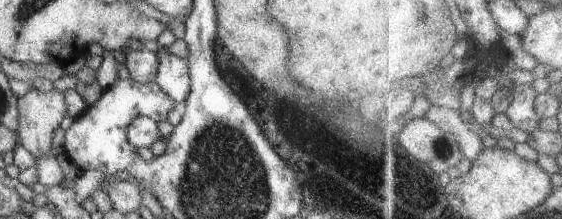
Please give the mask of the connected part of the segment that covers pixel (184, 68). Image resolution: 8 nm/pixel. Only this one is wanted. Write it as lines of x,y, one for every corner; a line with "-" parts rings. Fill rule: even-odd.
159,46
156,53
159,58
159,68
154,81
173,102
179,104
186,100
190,91
188,64
183,58
169,54
163,46

